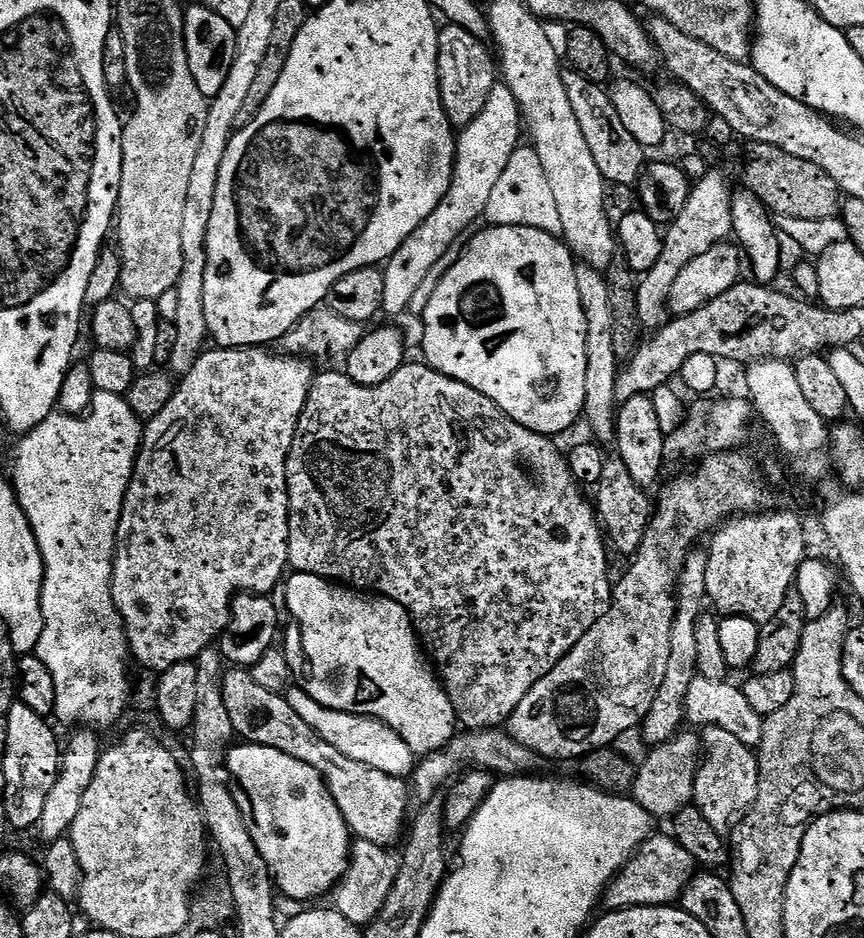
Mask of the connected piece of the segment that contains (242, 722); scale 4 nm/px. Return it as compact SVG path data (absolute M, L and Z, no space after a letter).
M229 667L220 678L220 693L222 702L228 704L226 714L231 716L233 733L241 741L282 750L282 754L290 754L290 758L306 762L306 766L314 766L314 770L318 770L334 802L338 804L338 810L342 812L349 833L355 839L386 849L391 849L392 843L401 839L409 819L410 805L410 788L401 777L382 774L382 770L374 770L366 766L366 762L354 762L354 758L346 758L346 754L334 750L330 742L323 740L314 730L310 730L310 726L306 726L306 722L302 722L302 718L298 718L281 693L258 686L247 667Z

